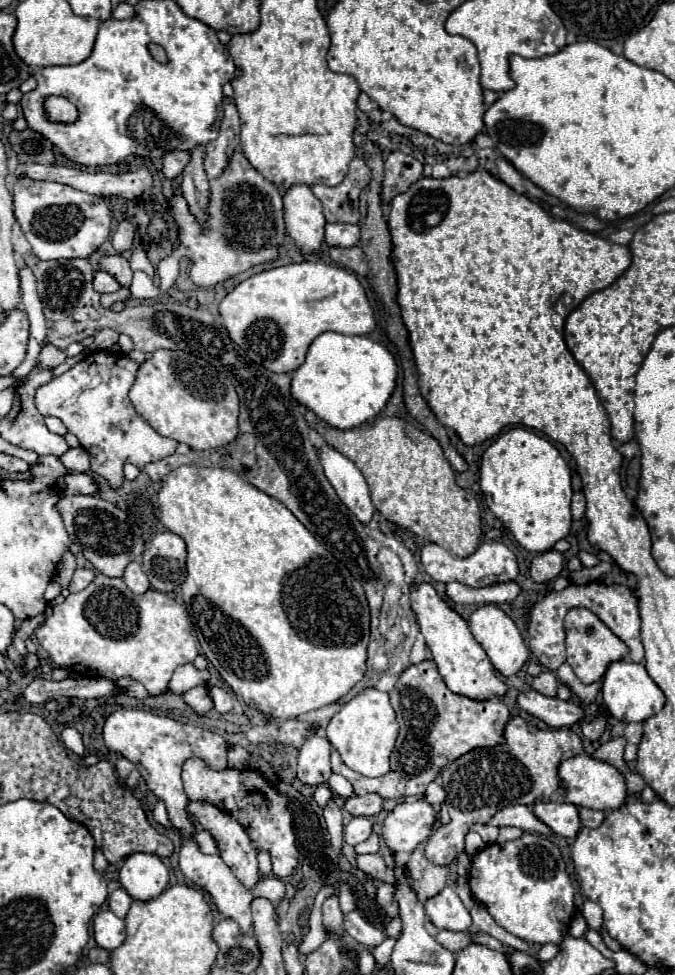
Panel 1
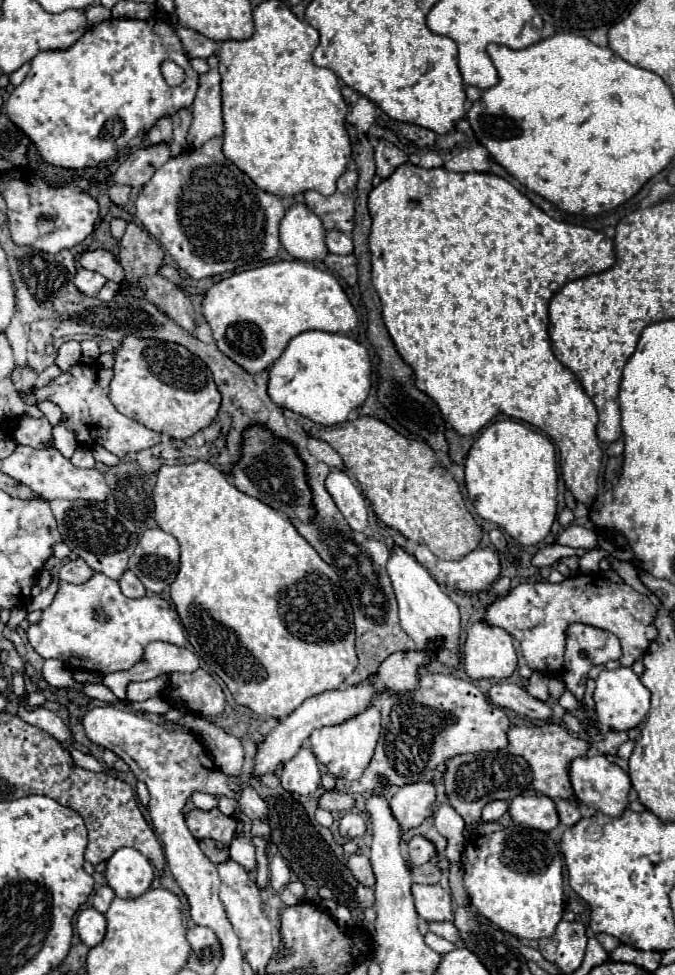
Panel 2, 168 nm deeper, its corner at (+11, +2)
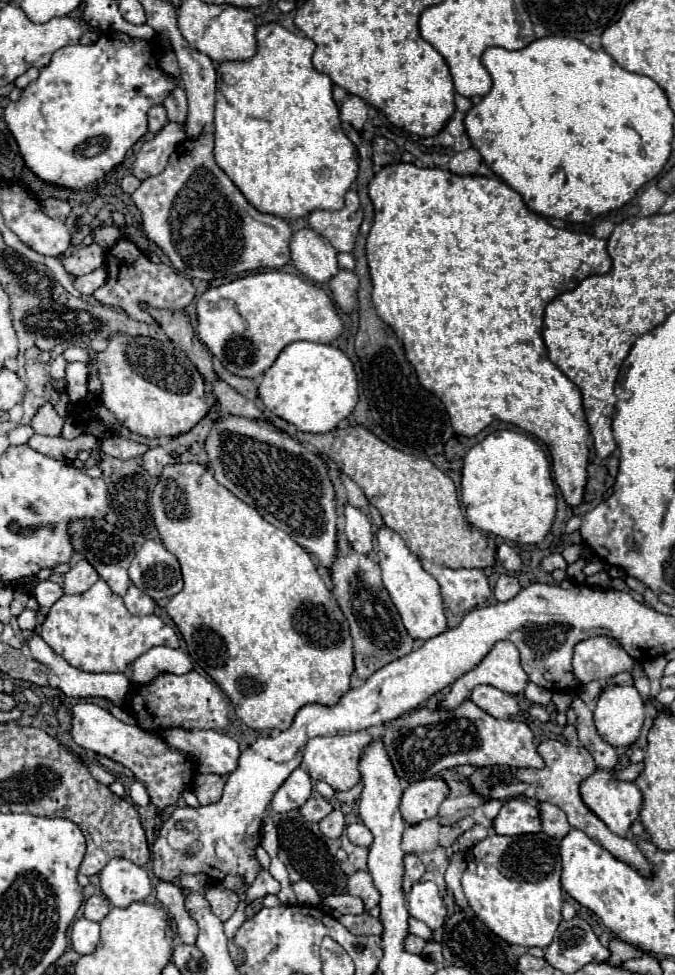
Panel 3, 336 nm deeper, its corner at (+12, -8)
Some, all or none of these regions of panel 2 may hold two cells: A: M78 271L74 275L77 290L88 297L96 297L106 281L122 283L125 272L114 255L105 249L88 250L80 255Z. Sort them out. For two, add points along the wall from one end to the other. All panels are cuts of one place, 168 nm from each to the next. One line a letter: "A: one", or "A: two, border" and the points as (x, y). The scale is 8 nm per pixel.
A: two, border (78, 267), (100, 272), (108, 280)

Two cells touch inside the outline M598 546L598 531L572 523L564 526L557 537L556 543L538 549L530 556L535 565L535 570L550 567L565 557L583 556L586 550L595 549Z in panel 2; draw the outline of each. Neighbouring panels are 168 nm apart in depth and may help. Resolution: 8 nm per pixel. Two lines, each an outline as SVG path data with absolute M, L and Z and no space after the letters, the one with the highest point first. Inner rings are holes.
M572 523L563 527L556 542L572 549L595 549L598 546L598 531Z
M556 542L547 545L540 550L538 549L534 555L530 556L530 559L533 560L531 563L535 565L535 570L538 570L550 567L550 565L553 565L556 561L559 562L563 560L565 557L581 557L585 552L585 549L572 549L571 547Z

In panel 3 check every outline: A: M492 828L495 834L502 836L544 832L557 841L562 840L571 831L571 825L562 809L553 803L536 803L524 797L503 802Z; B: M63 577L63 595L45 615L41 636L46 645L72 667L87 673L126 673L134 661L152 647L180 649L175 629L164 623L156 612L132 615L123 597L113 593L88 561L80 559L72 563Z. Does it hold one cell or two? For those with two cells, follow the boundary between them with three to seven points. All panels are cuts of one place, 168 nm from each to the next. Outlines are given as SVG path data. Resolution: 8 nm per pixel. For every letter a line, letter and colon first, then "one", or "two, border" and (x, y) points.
A: two, border (538, 803), (537, 809), (543, 831)
B: two, border (100, 579), (98, 578), (83, 592), (63, 594)

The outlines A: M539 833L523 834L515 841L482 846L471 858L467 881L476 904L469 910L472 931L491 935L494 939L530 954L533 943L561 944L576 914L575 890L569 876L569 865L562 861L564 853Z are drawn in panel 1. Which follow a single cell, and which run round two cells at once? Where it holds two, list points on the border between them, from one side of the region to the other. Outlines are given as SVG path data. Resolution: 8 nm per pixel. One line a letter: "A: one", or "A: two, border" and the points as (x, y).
A: two, border (476, 903), (482, 903), (498, 924), (530, 944)

